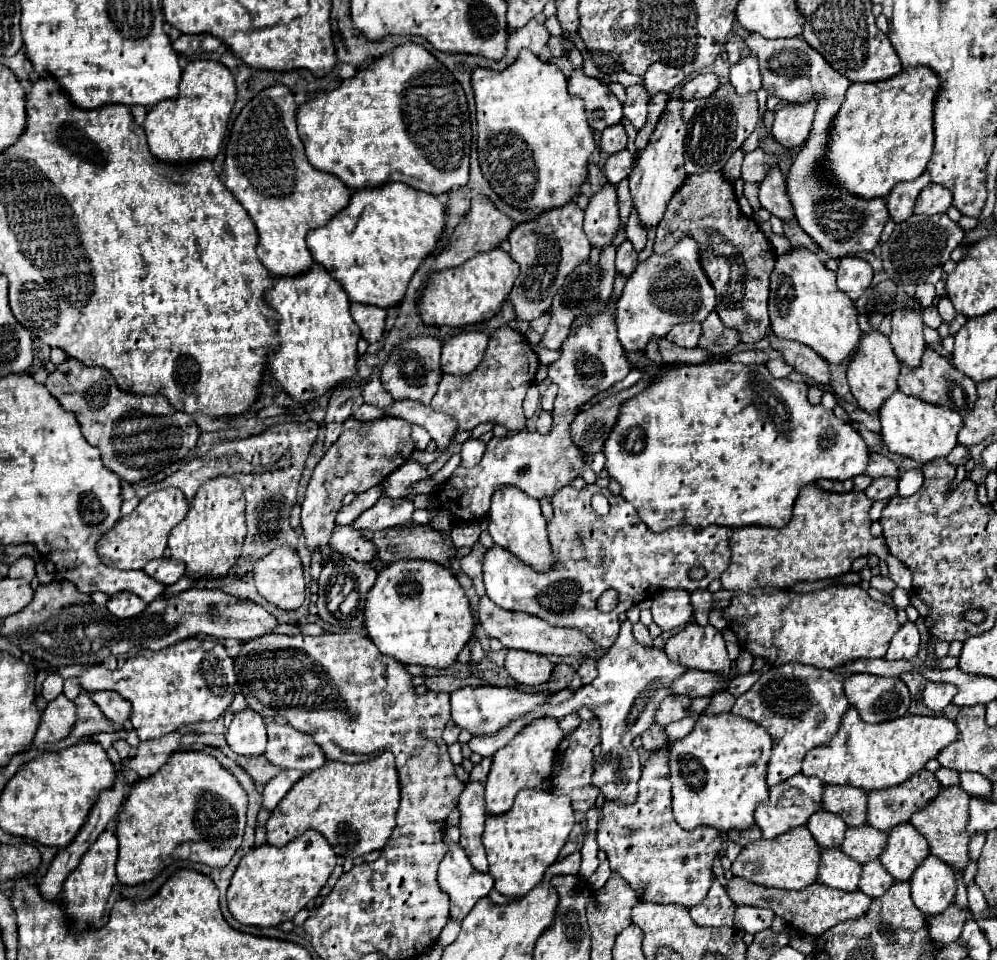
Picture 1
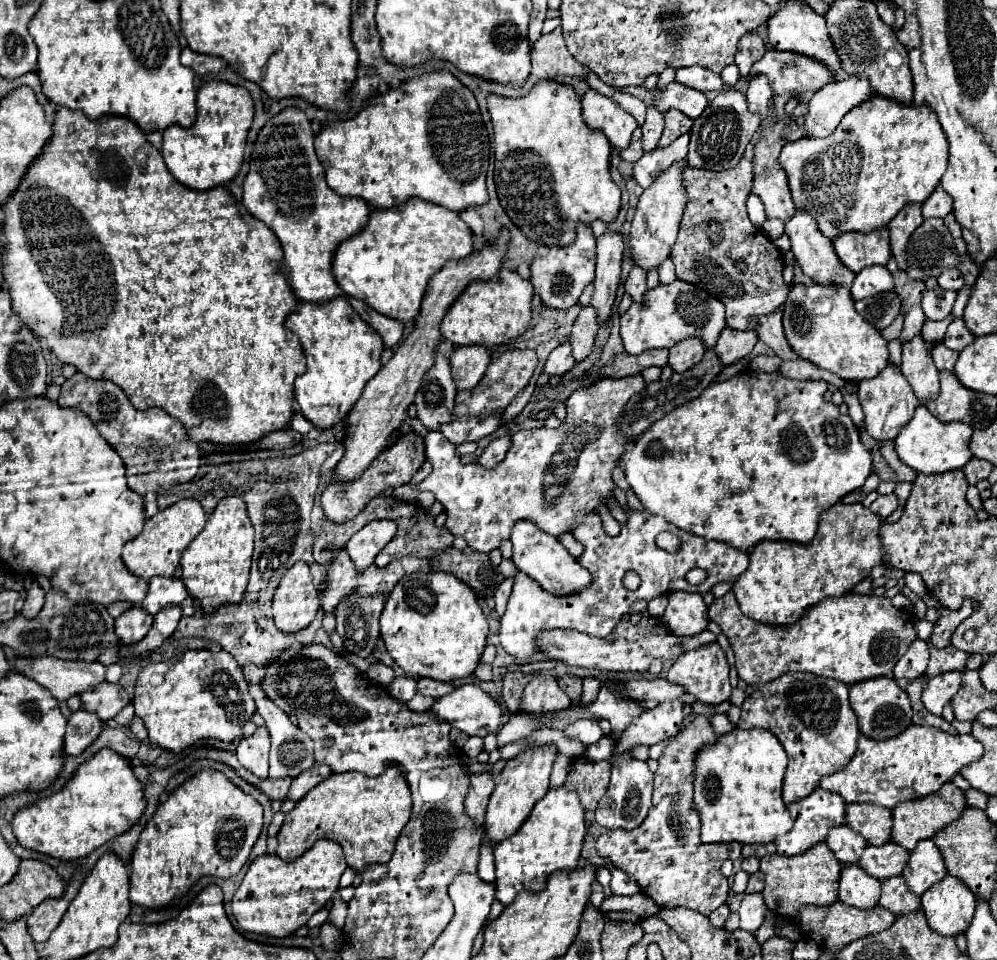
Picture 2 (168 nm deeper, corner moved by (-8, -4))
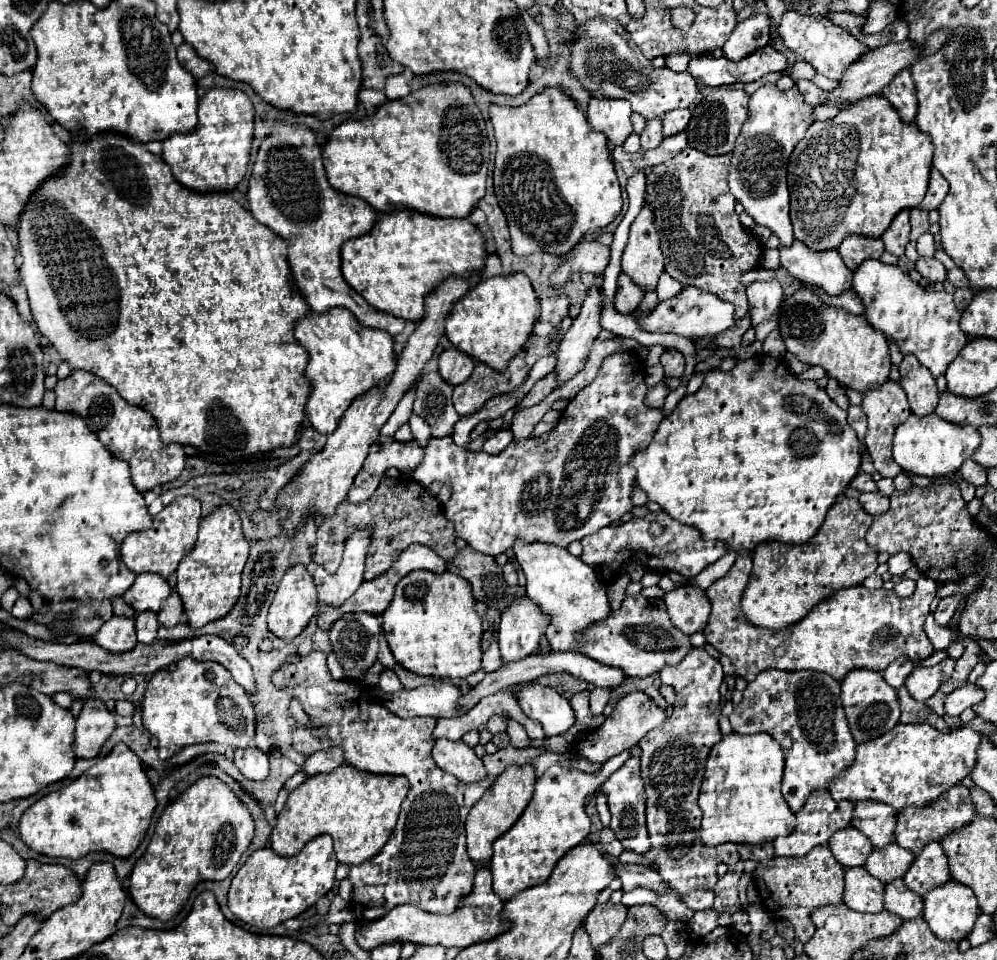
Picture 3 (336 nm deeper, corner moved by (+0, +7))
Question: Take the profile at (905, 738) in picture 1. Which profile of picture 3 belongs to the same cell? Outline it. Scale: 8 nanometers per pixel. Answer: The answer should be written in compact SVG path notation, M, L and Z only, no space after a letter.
M897 724L889 734L857 746L855 764L833 782L829 792L837 802L877 800L893 806L897 812L905 806L927 806L973 772L979 744L981 736L971 728L945 734L929 724Z

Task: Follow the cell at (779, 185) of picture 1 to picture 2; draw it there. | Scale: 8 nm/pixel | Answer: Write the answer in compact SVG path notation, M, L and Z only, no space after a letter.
M795 209L793 217L789 217L785 221L785 233L791 239L791 251L795 255L795 261L801 265L803 273L813 277L817 283L833 283L833 285L851 285L855 273L845 269L845 265L841 265L841 261L837 259L837 253L833 253L833 245L831 241L817 229L817 221L813 217L809 217L809 213L805 209Z

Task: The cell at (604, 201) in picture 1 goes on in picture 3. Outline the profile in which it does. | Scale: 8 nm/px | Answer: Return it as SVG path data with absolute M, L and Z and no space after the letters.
M589 288L587 298L581 306L581 314L573 320L573 326L567 330L563 340L559 342L555 354L557 354L557 364L555 364L555 374L557 374L557 384L563 386L567 380L571 380L577 370L581 370L587 362L589 348L597 334L601 332L599 324L599 302L601 294L599 288Z

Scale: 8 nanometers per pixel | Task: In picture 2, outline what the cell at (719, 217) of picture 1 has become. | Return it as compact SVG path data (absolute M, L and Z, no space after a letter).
M786 93L785 95L773 97L773 109L771 113L761 121L759 129L755 131L751 145L747 145L741 161L727 171L713 173L713 171L703 171L703 169L685 169L683 183L687 187L687 205L685 213L679 225L679 235L675 245L671 247L671 259L675 263L677 277L683 281L693 281L693 285L705 289L707 293L713 293L721 303L725 303L727 309L727 325L733 329L757 329L759 319L775 313L783 303L789 293L789 285L783 281L783 257L775 243L767 237L767 233L761 227L755 227L745 211L745 199L749 195L749 185L753 181L753 149L757 141L763 135L763 129L769 129L773 123L779 123L787 113L785 113L785 103L791 98L799 99L799 94Z

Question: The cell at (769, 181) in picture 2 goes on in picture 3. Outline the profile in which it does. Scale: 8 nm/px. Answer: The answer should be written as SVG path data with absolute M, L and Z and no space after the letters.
M775 84L761 86L749 100L749 118L731 152L731 168L727 184L731 194L743 204L745 212L771 230L781 246L793 244L793 228L789 220L789 190L787 190L787 164L789 156L805 136L807 128L815 122L813 106L805 102L803 94L793 84L789 90L779 90Z

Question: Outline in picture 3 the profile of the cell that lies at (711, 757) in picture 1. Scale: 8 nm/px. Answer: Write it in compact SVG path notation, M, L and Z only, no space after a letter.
M733 732L723 736L707 758L707 770L699 794L699 806L703 810L703 844L765 844L773 842L777 836L791 834L797 822L781 794L783 766L783 750L767 734L741 736Z

